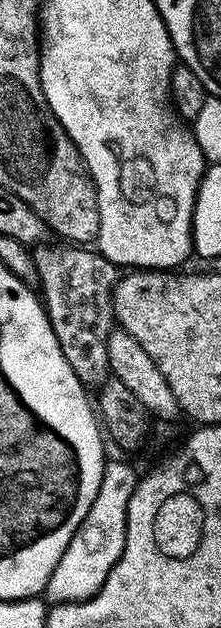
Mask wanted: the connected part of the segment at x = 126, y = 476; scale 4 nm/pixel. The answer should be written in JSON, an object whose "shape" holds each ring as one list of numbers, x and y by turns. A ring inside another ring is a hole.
{"shape":[[105,461,98,496,94,496,90,512,86,512,48,581,46,598,49,603,82,602,85,598,91,598,102,588,106,576,110,576,114,564,122,556,126,544,128,505,138,481,138,473,129,462]]}

